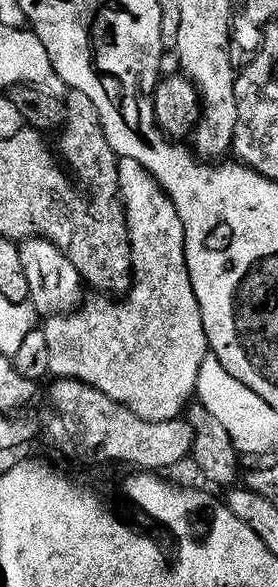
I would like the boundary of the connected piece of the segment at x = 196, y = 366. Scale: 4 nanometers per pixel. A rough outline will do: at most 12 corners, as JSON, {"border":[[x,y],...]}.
{"border":[[118,158],[133,287],[46,318],[50,376],[152,423],[211,355],[183,221]]}

